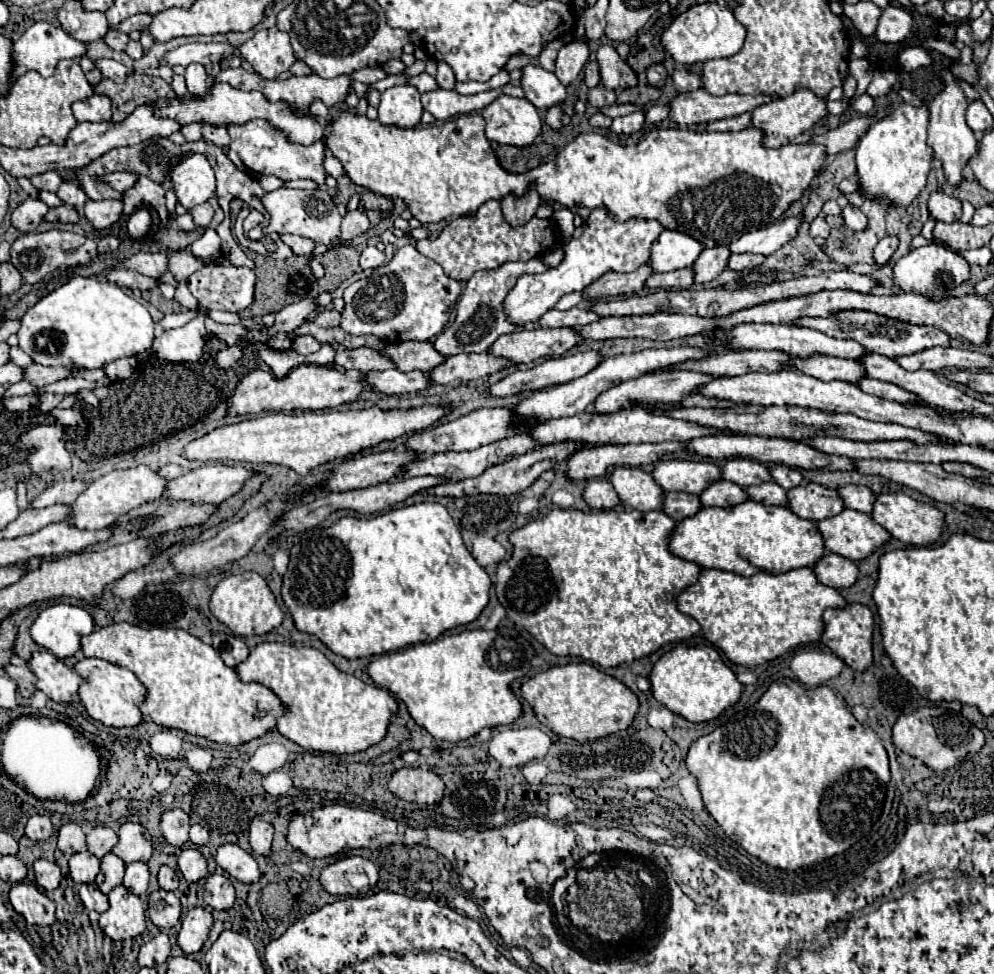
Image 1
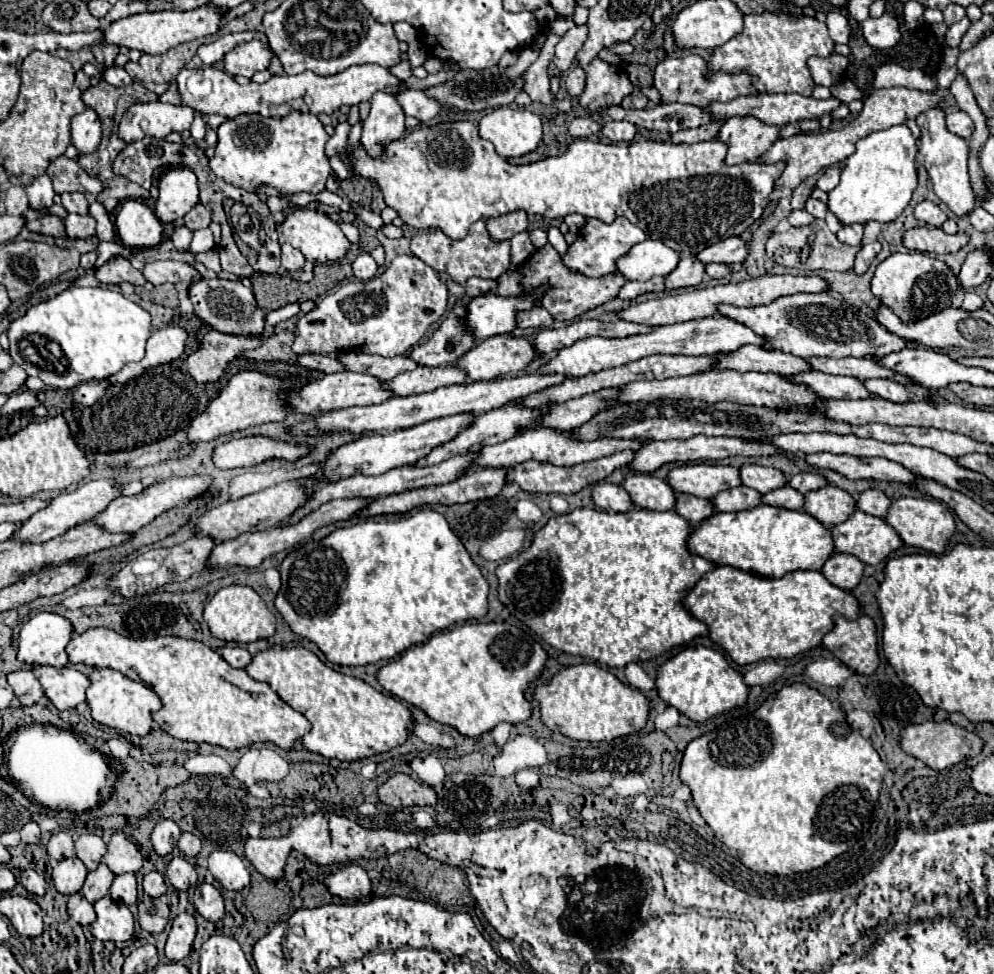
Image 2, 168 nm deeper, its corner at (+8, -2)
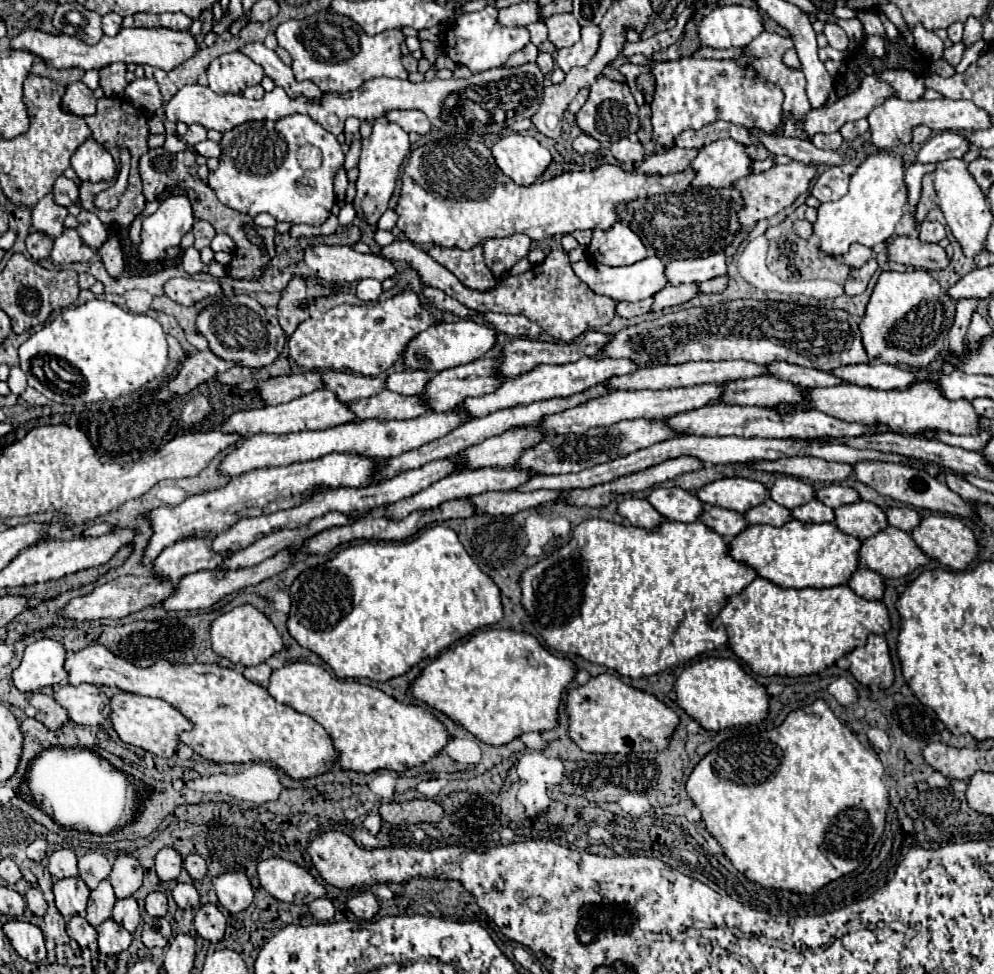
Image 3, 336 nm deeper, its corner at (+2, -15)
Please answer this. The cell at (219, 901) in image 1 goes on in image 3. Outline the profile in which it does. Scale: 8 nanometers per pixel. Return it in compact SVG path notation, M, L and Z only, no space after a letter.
M205 904L205 906L199 908L199 912L195 914L193 926L195 926L195 932L197 932L199 938L209 940L209 942L221 942L221 940L223 940L223 934L225 934L227 920L225 920L225 916L221 914L219 906L215 906L215 904Z

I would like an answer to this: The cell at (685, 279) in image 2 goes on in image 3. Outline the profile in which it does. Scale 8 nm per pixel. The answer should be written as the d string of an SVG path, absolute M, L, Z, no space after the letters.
M679 284L679 286L665 286L661 288L661 292L657 292L653 296L653 312L659 312L663 308L669 308L669 306L677 306L677 304L683 304L687 300L691 300L693 296L699 294L699 288L697 284Z

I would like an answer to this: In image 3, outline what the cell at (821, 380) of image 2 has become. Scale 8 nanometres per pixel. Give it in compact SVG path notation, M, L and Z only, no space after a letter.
M757 376L749 380L727 380L725 382L725 400L721 404L735 406L777 406L781 402L797 404L807 392L801 386L783 382L771 376Z

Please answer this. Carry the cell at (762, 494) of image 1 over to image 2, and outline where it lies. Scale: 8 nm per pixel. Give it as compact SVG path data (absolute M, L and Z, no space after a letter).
M785 485L785 487L779 487L775 491L761 495L761 503L773 505L773 507L783 507L783 509L801 509L803 507L803 495Z

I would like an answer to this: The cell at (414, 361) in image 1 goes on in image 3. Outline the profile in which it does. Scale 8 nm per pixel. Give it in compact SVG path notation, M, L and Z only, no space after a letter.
M323 370L319 372L323 380L323 388L337 394L341 402L353 402L361 398L375 396L377 392L385 390L383 378L369 378L355 372L335 372L335 370Z

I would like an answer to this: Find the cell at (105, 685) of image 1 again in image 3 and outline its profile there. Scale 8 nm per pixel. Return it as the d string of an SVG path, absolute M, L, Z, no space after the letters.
M121 692L111 698L111 720L113 728L117 730L119 738L125 744L139 746L147 752L153 752L161 758L171 758L177 752L179 744L179 734L183 730L191 730L193 724L171 704L159 698L149 698L141 694L131 694L131 692Z

